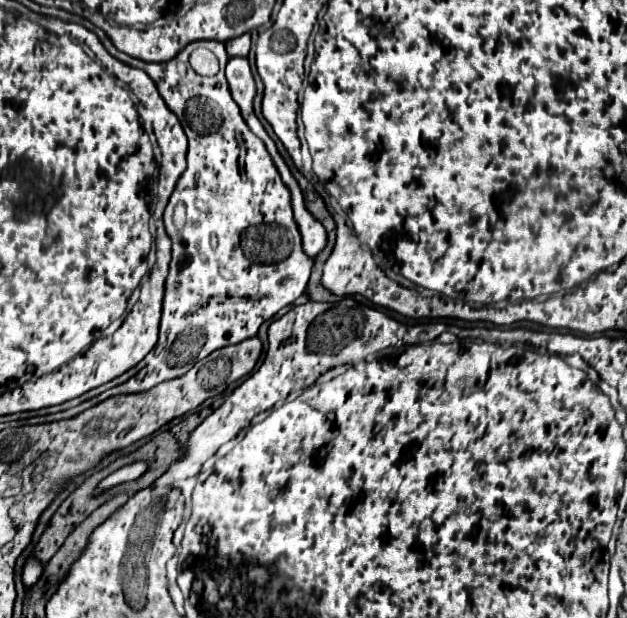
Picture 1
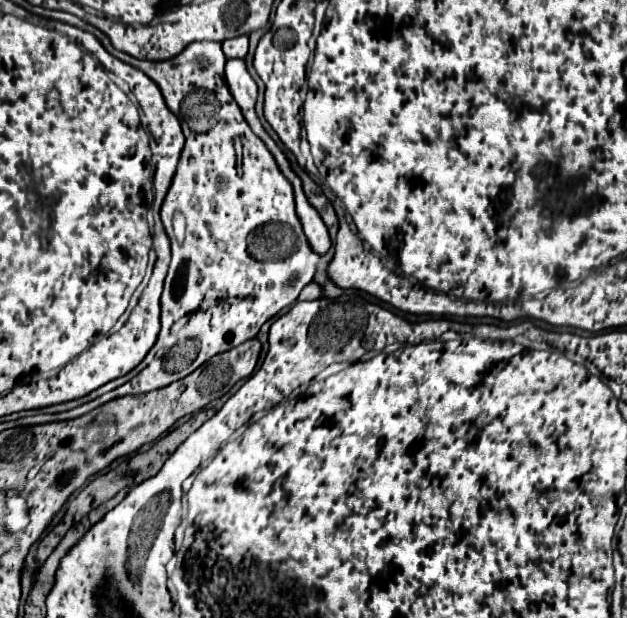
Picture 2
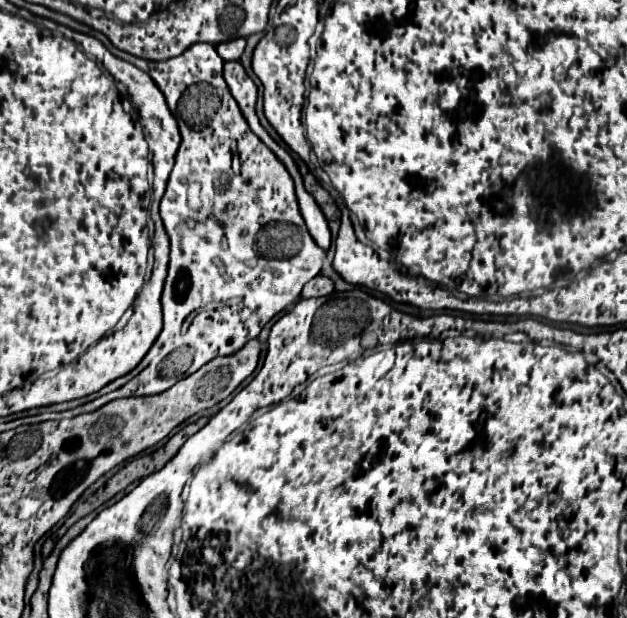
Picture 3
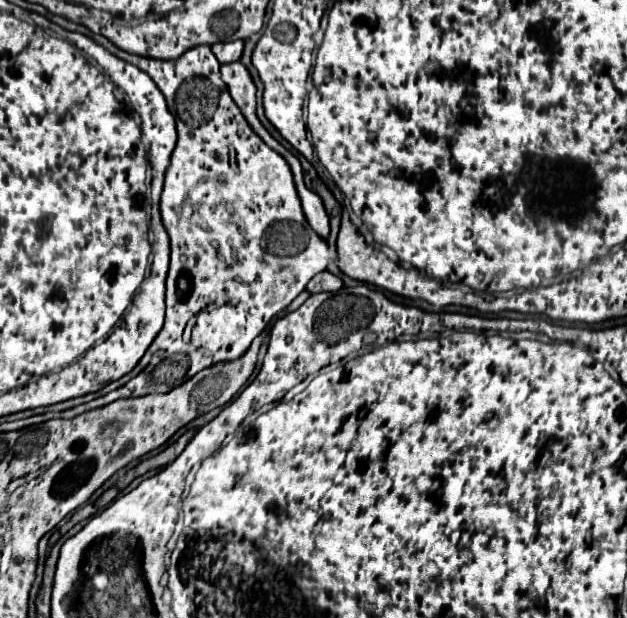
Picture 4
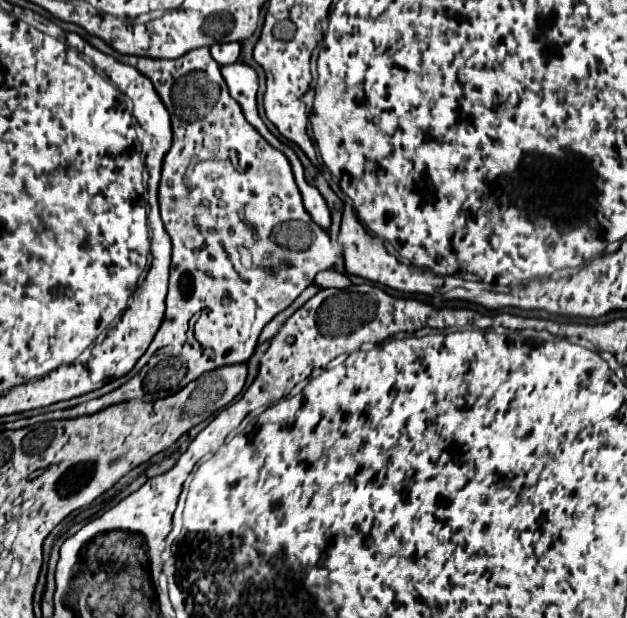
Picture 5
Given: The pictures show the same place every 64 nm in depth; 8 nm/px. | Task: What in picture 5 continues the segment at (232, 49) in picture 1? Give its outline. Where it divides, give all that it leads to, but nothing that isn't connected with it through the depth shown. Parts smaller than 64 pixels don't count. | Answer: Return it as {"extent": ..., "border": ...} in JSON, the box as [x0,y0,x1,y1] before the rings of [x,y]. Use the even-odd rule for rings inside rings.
{"extent":[210,42,240,66],"border":[[[230,42],[230,44],[216,44],[216,46],[210,46],[212,50],[212,58],[224,66],[224,64],[234,64],[240,56],[240,44],[238,42]]]}

